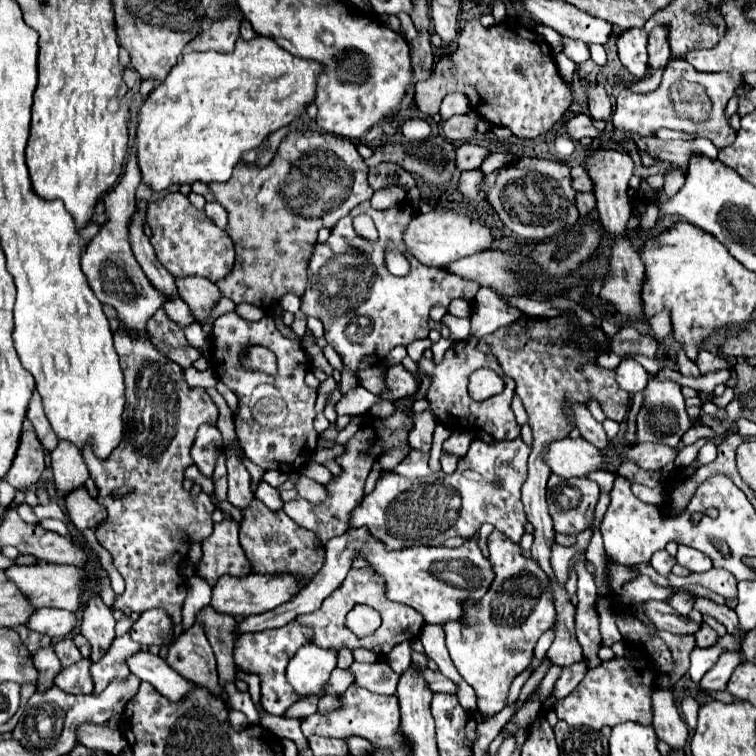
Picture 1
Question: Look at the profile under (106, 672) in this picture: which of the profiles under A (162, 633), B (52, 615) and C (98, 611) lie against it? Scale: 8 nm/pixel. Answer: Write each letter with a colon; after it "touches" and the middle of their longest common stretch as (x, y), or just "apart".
A: touches (133, 640)
B: apart
C: touches (105, 652)

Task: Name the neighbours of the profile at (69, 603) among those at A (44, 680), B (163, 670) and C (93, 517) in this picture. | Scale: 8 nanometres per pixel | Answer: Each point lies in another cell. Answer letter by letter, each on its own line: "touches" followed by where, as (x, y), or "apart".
A: apart
B: apart
C: apart

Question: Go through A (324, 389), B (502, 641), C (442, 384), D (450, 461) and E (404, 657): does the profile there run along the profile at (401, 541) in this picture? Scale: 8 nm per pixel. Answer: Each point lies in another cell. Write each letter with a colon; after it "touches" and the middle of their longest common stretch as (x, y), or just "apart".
A: apart
B: touches (506, 536)
C: touches (507, 440)
D: touches (453, 470)
E: apart

